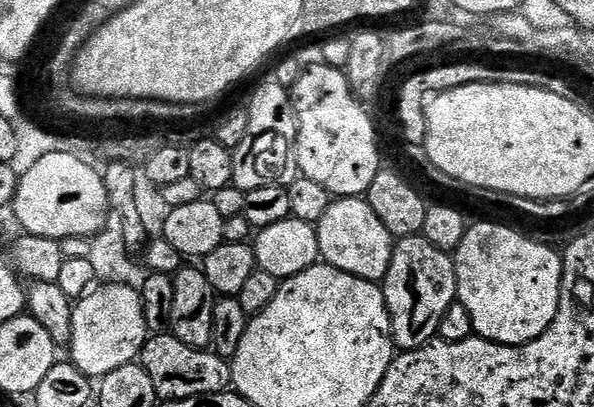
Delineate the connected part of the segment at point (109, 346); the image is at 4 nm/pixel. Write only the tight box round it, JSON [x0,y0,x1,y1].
[69,283,147,379]

